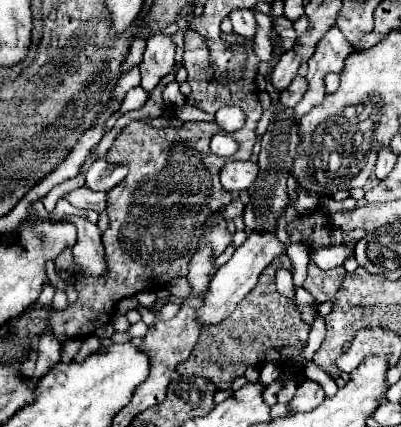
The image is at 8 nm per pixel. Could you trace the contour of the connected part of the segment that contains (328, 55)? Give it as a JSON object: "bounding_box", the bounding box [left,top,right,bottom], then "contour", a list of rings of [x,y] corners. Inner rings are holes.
{"bounding_box":[295,26,351,120],"contour":[[[331,26],[329,32],[319,40],[315,54],[309,58],[309,72],[307,82],[309,88],[303,96],[303,100],[295,106],[295,120],[305,116],[311,108],[323,102],[325,98],[325,86],[323,78],[329,72],[341,72],[345,58],[351,54],[351,44],[347,44],[347,38],[343,32],[339,32],[337,26]]]}

